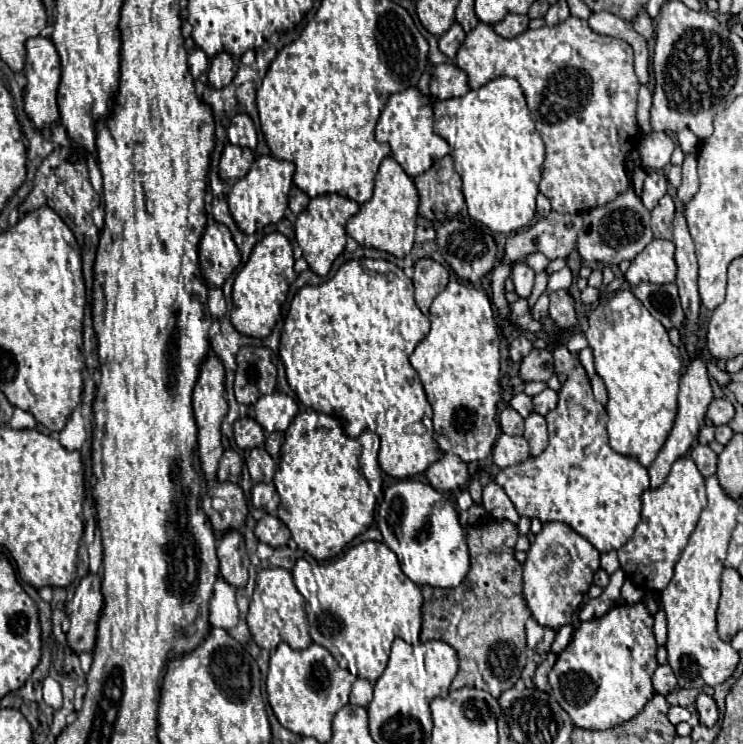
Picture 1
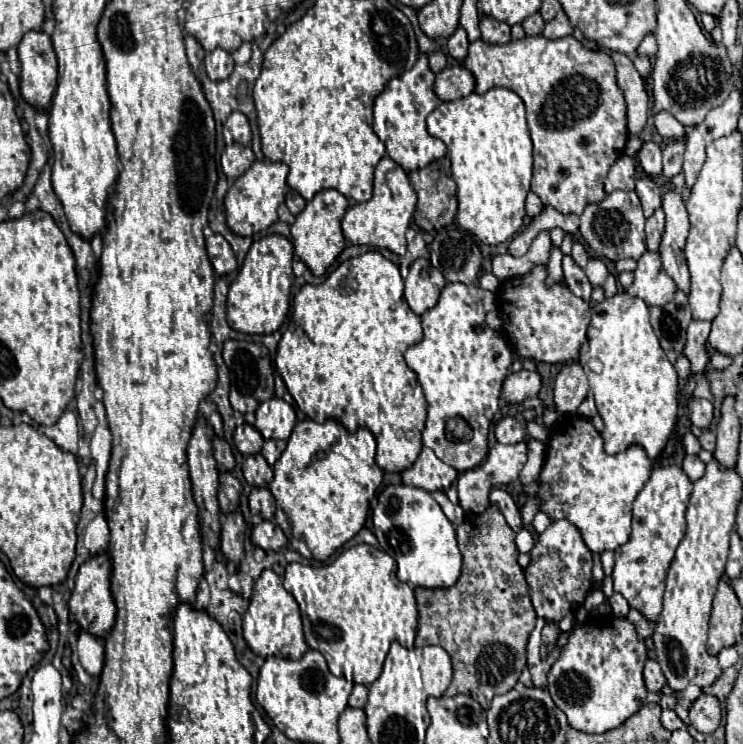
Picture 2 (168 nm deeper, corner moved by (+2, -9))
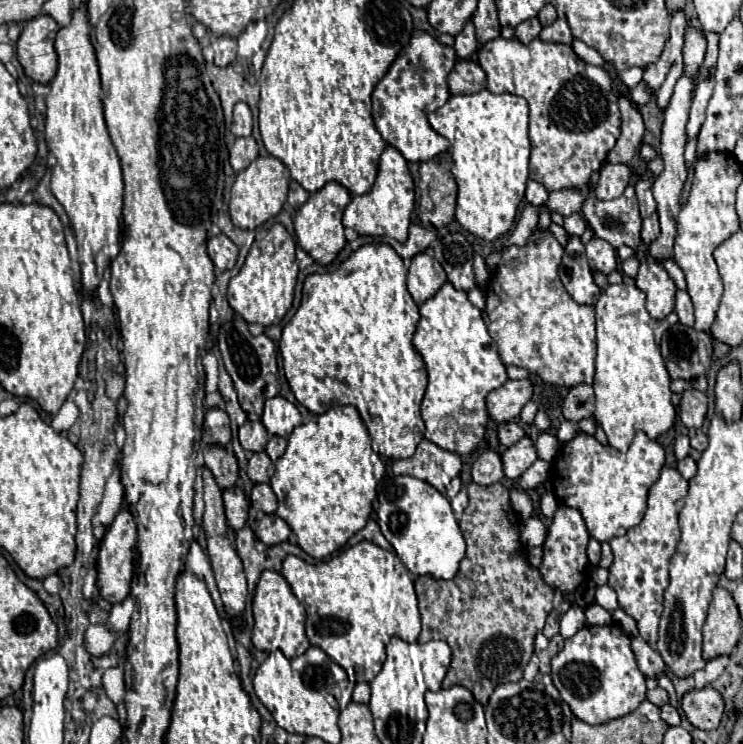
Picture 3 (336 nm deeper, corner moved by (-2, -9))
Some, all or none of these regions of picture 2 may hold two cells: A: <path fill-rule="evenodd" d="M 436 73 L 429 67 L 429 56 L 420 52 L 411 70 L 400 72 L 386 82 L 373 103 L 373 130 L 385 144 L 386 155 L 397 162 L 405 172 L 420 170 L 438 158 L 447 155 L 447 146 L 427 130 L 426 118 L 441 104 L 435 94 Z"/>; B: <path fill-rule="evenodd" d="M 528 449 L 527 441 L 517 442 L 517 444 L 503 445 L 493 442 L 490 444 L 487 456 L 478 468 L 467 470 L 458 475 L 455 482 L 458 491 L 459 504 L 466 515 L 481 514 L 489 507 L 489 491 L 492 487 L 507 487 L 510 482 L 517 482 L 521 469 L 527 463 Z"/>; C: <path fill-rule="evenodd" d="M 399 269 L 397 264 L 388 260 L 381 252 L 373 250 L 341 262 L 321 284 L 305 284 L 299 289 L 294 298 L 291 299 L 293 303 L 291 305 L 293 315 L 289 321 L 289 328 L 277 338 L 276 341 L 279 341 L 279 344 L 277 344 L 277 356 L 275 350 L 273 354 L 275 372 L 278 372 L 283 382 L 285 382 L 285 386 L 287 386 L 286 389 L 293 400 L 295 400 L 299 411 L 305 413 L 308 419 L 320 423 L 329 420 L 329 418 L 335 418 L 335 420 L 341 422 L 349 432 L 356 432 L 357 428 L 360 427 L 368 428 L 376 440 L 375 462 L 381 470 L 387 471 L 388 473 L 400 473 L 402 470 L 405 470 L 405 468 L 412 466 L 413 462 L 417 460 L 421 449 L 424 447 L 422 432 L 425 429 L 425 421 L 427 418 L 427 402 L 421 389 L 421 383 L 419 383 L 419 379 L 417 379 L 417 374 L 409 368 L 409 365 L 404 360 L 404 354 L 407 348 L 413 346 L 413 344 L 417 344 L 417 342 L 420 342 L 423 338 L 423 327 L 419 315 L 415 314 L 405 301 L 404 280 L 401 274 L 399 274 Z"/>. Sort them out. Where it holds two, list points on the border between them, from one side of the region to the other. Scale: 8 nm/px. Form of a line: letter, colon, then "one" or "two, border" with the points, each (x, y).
A: one
B: one
C: one

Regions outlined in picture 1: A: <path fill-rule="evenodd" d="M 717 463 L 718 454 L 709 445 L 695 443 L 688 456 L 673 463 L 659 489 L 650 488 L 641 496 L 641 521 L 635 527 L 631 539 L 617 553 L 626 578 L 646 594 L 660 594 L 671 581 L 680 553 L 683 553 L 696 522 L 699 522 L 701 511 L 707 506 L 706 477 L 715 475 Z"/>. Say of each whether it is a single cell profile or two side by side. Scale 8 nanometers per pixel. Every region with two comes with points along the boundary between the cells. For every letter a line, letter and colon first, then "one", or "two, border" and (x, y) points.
A: two, border (688, 455), (692, 458), (696, 468), (705, 477)

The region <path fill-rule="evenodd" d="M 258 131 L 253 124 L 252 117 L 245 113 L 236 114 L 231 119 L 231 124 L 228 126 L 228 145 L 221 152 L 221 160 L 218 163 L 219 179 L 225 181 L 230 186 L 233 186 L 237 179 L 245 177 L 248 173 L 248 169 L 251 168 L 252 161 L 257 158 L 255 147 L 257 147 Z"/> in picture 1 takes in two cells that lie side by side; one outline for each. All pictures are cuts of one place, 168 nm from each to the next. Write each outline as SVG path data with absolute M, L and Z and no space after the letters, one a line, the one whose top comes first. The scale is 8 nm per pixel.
M245 113L236 114L228 126L228 144L245 147L255 152L257 147L258 131L253 124L252 117Z
M233 144L225 145L218 163L219 179L233 186L237 179L247 175L252 161L255 161L256 158L256 154L251 149Z

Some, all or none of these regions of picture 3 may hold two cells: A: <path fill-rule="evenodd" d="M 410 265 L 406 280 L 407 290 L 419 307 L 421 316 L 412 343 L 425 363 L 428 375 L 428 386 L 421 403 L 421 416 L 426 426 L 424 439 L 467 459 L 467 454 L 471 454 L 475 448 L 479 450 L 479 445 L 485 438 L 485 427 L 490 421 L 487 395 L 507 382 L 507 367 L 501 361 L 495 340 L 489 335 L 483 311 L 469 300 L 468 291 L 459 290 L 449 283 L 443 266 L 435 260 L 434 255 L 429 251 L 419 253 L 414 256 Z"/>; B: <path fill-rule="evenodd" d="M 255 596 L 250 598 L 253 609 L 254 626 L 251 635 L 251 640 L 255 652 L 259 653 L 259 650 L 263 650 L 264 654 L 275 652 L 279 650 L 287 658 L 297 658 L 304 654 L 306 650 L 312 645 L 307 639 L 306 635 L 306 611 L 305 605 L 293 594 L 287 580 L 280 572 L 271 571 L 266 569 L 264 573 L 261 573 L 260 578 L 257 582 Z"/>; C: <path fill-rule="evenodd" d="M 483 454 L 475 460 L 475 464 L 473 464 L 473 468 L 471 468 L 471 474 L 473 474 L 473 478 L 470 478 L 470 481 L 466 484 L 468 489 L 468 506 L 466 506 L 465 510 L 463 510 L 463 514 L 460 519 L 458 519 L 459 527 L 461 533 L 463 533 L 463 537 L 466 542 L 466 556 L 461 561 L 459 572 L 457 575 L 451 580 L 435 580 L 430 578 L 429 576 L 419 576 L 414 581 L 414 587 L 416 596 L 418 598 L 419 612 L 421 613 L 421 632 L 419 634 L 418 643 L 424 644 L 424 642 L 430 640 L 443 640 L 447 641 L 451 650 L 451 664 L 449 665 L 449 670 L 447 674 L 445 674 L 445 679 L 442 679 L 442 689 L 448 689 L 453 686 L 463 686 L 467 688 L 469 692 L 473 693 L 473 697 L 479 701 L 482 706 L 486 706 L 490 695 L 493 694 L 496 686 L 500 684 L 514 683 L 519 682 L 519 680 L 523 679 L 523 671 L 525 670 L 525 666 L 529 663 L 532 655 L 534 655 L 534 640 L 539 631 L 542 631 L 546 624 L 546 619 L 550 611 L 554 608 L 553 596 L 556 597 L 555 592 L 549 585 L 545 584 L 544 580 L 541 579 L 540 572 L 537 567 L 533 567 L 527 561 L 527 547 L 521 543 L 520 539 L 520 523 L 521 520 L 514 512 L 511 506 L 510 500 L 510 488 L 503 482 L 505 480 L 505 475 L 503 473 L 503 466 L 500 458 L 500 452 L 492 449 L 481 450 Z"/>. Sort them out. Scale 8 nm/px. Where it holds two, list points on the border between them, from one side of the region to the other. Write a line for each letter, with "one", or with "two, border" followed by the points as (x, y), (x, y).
A: two, border (447, 280), (433, 295), (419, 307)
B: one
C: two, border (469, 481), (485, 486), (499, 480), (502, 481)

